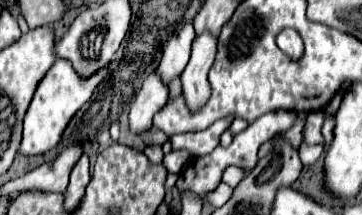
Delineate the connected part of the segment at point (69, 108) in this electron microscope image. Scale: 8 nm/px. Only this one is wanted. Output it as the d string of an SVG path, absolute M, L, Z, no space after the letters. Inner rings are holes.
M57 60L51 66L51 70L45 74L45 78L39 82L37 92L31 100L31 106L25 114L23 140L19 146L19 154L37 156L37 154L43 154L43 152L55 148L59 144L67 124L71 122L71 118L91 98L93 90L97 88L97 84L103 80L105 74L107 74L107 68L103 68L103 72L97 72L95 76L91 76L91 80L79 80L79 76L75 76L75 70L71 68L71 64L67 64L67 60Z

